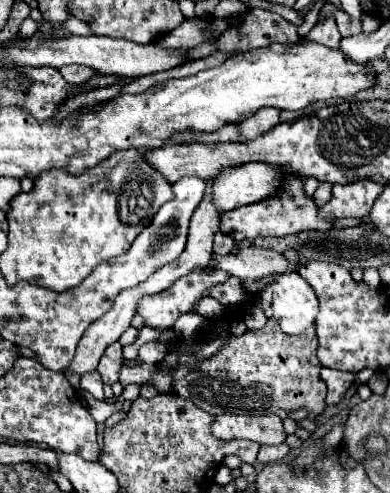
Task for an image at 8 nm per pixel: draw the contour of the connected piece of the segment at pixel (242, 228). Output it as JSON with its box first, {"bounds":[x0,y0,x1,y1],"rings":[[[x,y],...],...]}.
{"bounds":[221,178,333,242],"rings":[[[299,178],[287,180],[285,188],[279,196],[225,212],[221,218],[223,218],[221,232],[237,242],[265,238],[265,236],[289,236],[289,234],[303,232],[303,230],[329,230],[333,226],[333,220],[319,218],[319,210],[311,198],[305,198],[303,182]]]}

